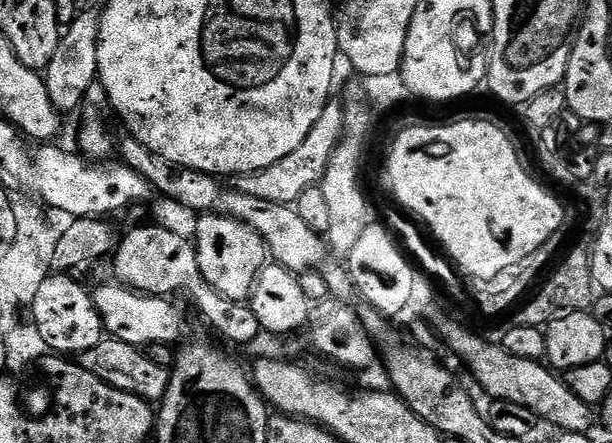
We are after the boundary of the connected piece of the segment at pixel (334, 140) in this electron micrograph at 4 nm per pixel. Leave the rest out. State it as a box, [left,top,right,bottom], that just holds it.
[233,99,344,206]

